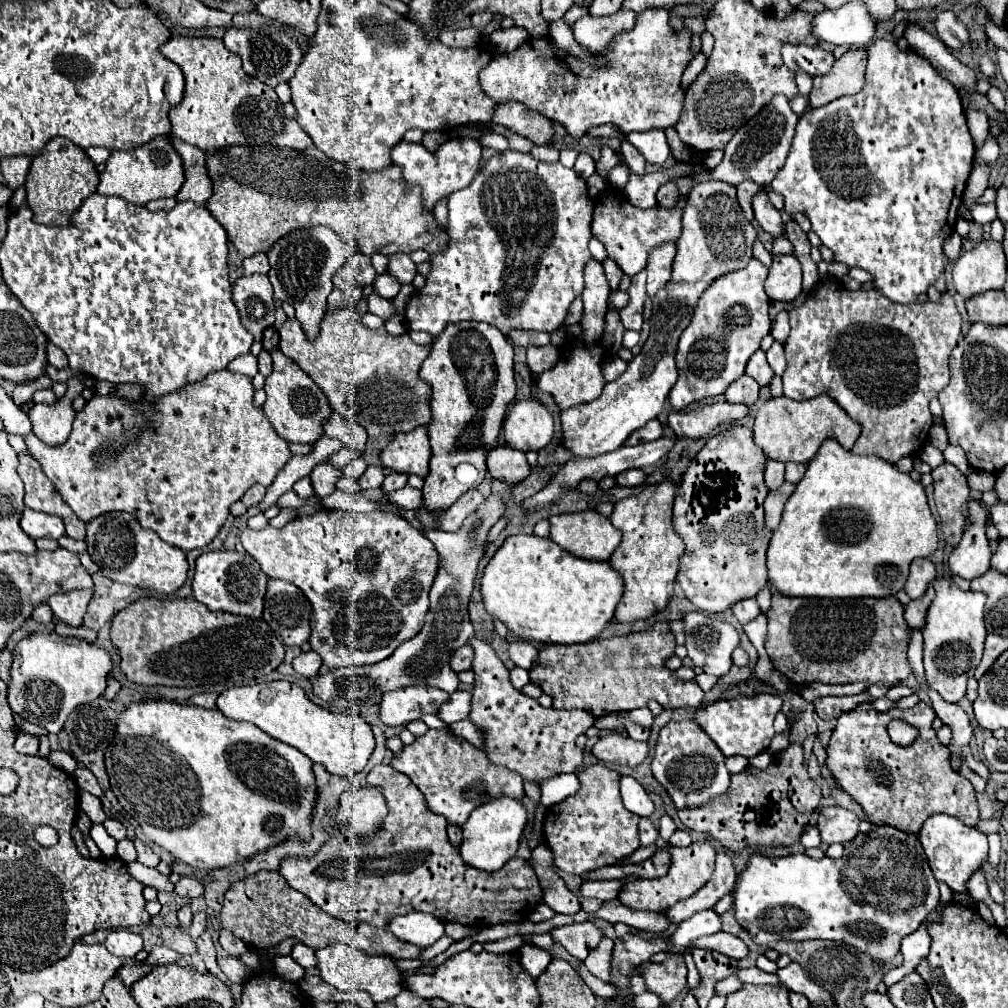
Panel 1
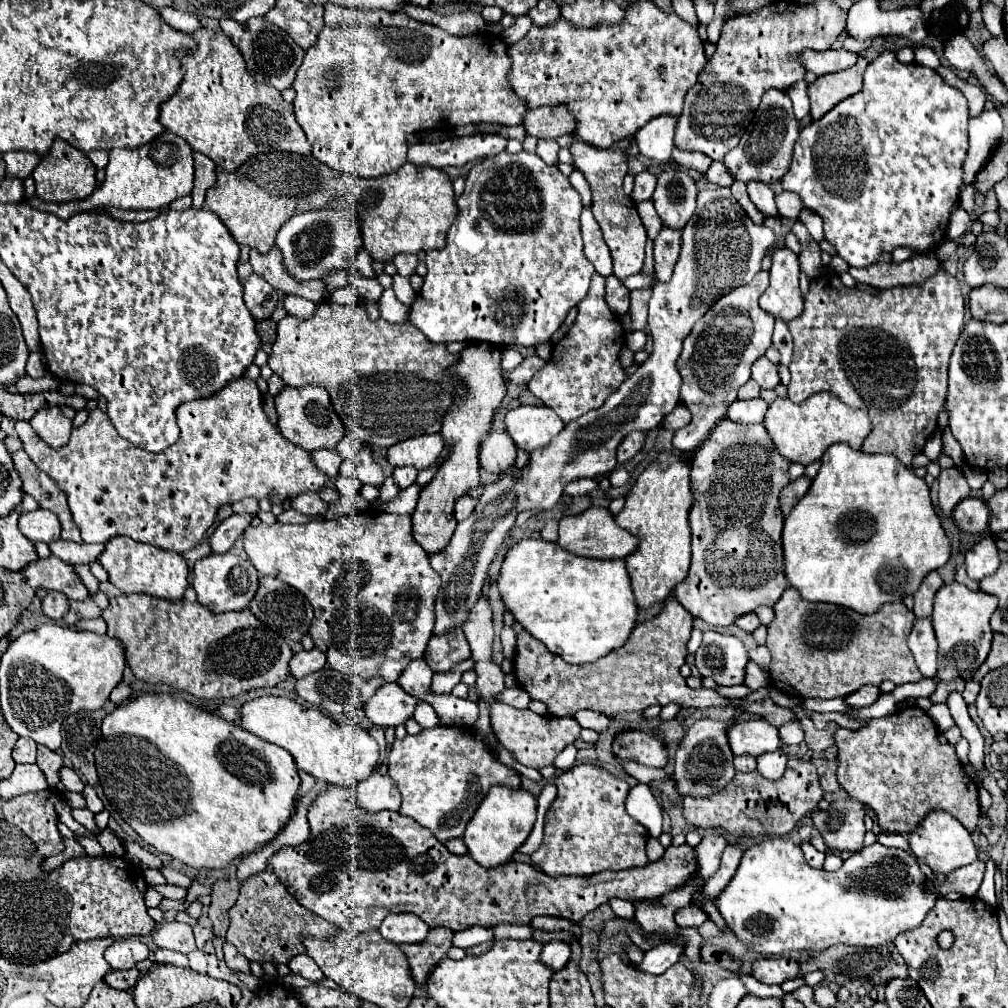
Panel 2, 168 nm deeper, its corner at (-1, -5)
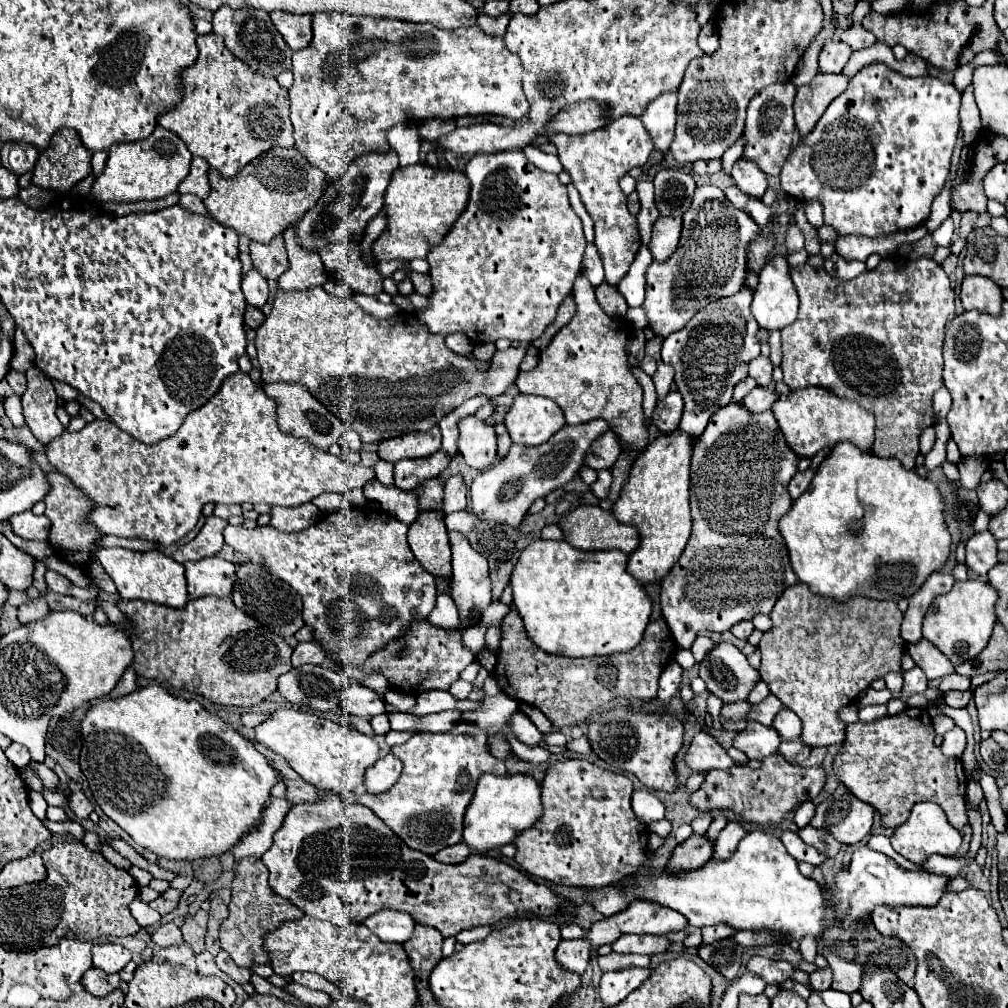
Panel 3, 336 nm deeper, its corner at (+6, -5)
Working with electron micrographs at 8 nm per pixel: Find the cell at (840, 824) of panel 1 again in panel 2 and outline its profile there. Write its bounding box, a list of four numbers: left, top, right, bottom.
[813,797,867,851]

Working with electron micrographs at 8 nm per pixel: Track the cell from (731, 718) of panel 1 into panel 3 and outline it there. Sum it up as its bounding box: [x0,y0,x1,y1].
[734,721,782,761]

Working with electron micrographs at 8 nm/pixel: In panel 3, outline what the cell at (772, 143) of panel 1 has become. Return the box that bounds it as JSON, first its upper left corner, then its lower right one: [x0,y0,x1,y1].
[742,83,796,175]

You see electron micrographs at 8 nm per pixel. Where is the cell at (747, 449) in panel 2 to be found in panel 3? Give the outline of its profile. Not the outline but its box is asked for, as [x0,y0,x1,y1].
[660,403,798,649]

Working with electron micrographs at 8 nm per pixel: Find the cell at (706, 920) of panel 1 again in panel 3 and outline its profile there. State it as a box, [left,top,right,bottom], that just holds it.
[600,967,650,1007]

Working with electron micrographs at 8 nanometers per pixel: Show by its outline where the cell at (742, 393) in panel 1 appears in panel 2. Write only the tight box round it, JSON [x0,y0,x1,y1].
[739,379,761,399]

